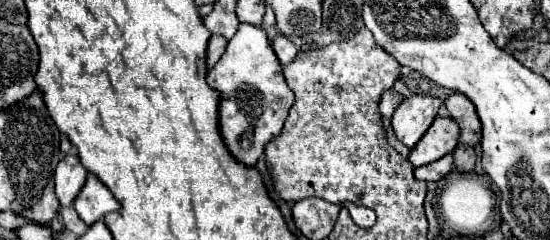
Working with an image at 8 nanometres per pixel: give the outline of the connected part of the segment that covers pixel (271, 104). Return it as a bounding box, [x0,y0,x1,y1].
[206,23,294,165]

